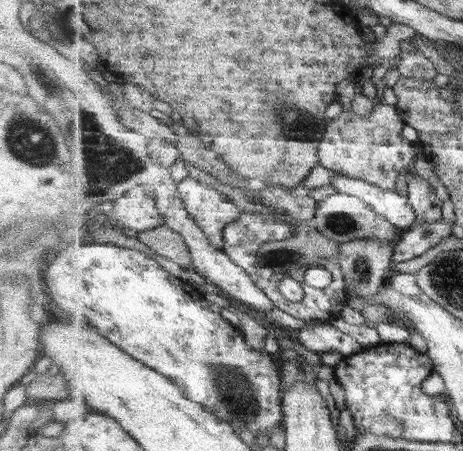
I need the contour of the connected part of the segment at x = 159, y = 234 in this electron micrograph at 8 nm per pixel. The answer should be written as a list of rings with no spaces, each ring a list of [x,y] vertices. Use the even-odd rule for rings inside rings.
[[[160,225],[152,230],[137,233],[138,240],[150,247],[156,254],[177,263],[189,272],[195,270],[193,256],[185,238],[168,225]]]

